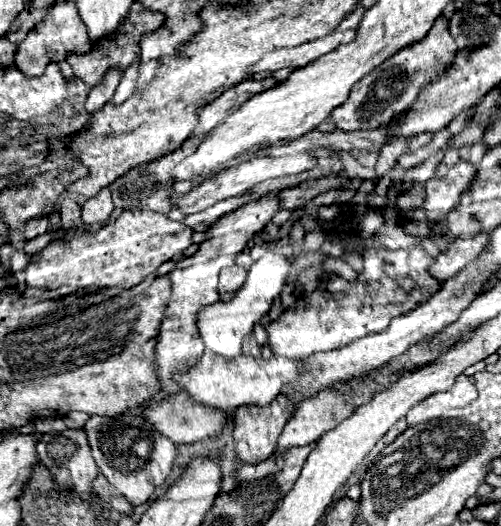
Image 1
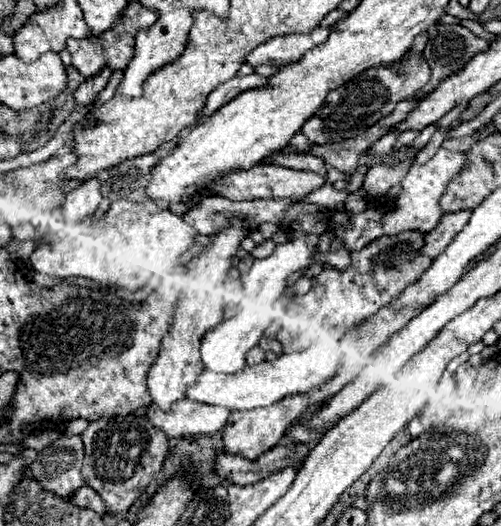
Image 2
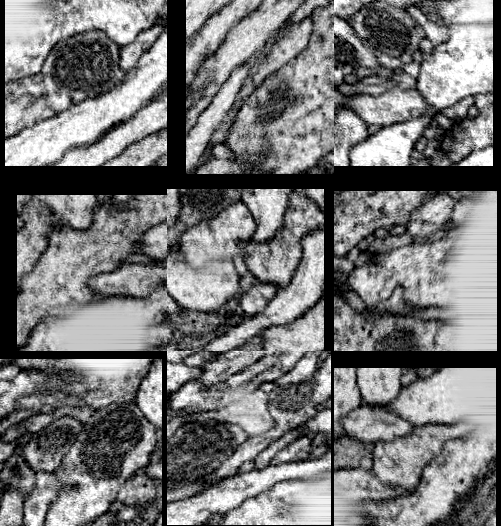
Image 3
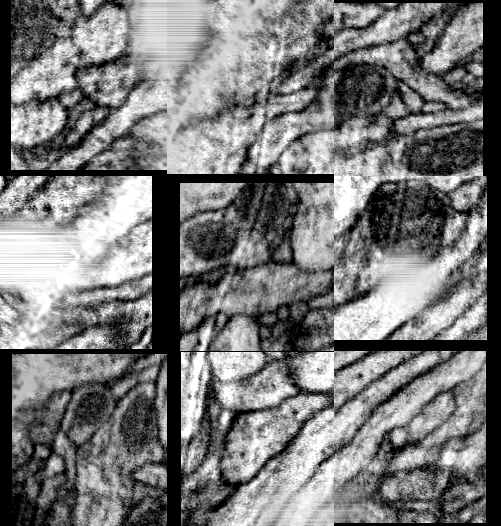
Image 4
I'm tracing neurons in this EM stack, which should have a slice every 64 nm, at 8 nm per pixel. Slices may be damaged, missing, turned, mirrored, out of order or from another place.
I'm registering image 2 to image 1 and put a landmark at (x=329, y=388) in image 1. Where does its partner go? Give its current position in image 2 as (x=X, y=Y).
(x=337, y=385)

